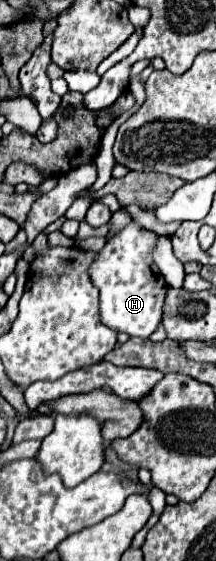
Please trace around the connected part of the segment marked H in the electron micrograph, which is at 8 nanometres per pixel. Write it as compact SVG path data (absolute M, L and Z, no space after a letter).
M133 221L107 241L107 245L95 255L89 267L89 277L101 295L101 323L131 337L149 337L161 323L167 285L153 261L155 237L157 235L153 231Z

